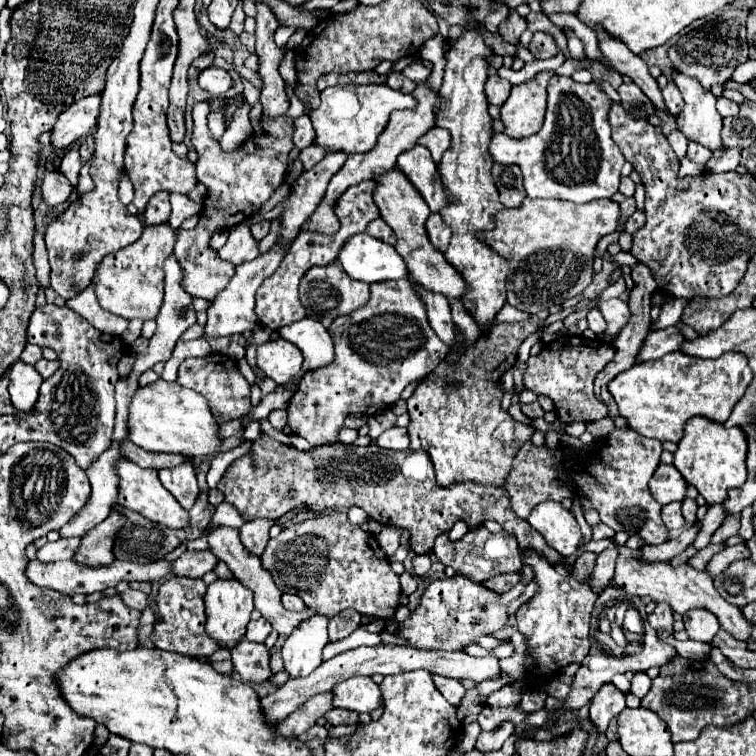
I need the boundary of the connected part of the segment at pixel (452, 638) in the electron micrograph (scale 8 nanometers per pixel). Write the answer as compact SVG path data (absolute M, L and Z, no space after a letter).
M455 575L453 579L433 581L425 589L415 613L399 625L397 635L419 649L461 651L465 645L473 643L475 637L491 635L507 623L507 607L499 605L497 599L497 593L461 575Z

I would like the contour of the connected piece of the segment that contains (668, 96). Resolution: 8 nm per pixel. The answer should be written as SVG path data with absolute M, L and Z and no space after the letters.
M669 81L669 83L661 89L661 93L663 93L663 99L665 99L665 103L667 103L669 113L679 115L679 113L681 113L681 109L683 109L683 97L681 97L681 93L679 93L677 85L675 85L673 81Z

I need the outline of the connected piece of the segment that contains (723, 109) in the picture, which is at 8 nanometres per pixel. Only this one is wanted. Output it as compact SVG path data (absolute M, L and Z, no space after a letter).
M725 97L717 99L717 109L719 109L719 113L723 117L735 117L739 113L739 105L733 103L733 101L729 101L729 99L725 99Z

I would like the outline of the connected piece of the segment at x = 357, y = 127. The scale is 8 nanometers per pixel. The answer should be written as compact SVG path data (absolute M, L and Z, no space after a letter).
M355 85L355 87L327 87L321 91L321 103L309 113L315 129L315 145L323 147L327 153L365 153L375 143L385 129L391 111L413 109L417 101L413 95L393 91L387 85Z

